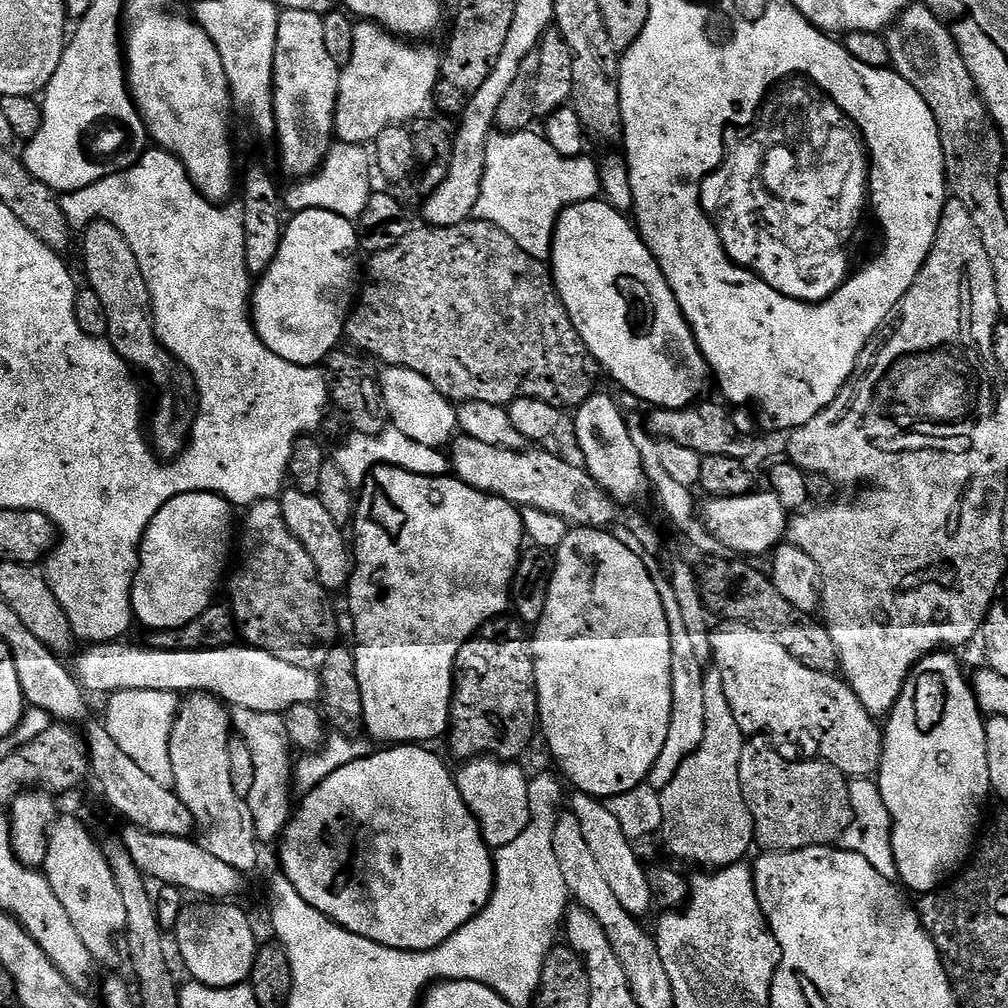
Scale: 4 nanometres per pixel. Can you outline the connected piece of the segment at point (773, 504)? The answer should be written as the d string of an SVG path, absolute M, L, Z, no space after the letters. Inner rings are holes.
M754 490L738 498L705 499L702 519L705 528L720 541L725 549L733 548L733 553L748 556L760 556L771 553L785 539L789 513L782 506L782 502L771 490ZM740 552L745 552L740 553Z

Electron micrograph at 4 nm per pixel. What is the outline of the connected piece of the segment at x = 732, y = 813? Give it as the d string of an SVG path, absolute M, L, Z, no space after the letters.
M715 670L704 673L704 705L706 706L706 730L698 750L690 754L678 766L678 774L670 778L665 788L659 789L662 808L662 824L659 835L664 836L664 844L680 860L688 864L701 864L701 869L715 870L731 864L739 864L745 859L756 838L756 823L742 798L742 786L738 778L738 762L742 758L742 746L746 739L744 731L734 722L734 710L726 702L726 690L722 686L722 674Z

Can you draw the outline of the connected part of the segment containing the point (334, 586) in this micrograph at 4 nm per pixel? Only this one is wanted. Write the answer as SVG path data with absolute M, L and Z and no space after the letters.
M289 487L279 497L282 506L282 518L286 518L286 526L290 526L290 534L306 546L306 554L310 554L310 562L314 562L316 578L329 593L343 593L352 579L354 567L353 557L350 555L350 544L344 541L341 525L330 518L326 506L322 506L319 496L310 492L300 492L297 488Z

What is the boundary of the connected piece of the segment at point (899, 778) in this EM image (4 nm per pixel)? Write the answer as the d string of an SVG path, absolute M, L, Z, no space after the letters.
M941 650L923 656L912 667L899 698L891 705L888 725L885 723L882 728L884 749L878 783L882 802L886 802L892 819L896 875L909 893L935 892L969 863L981 831L980 815L992 792L990 766L986 766L986 717L978 706L969 677L964 677L959 662L952 656L955 655L951 651Z

